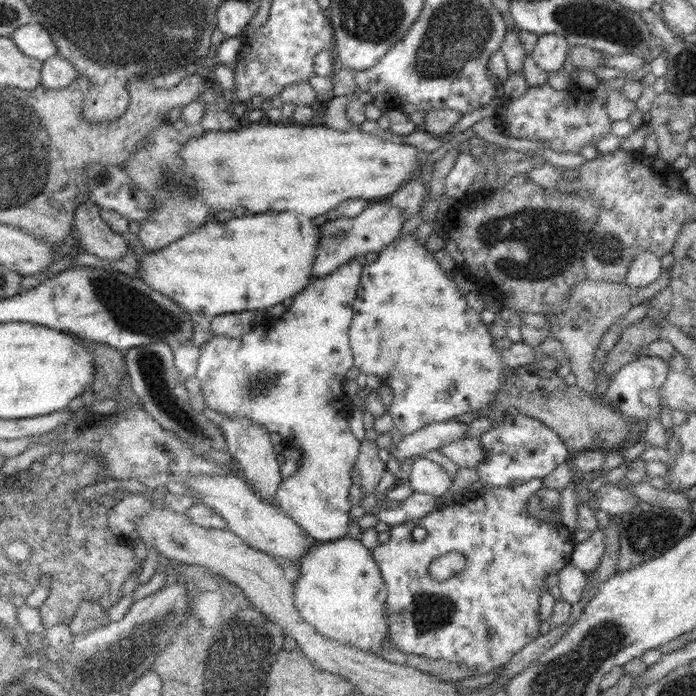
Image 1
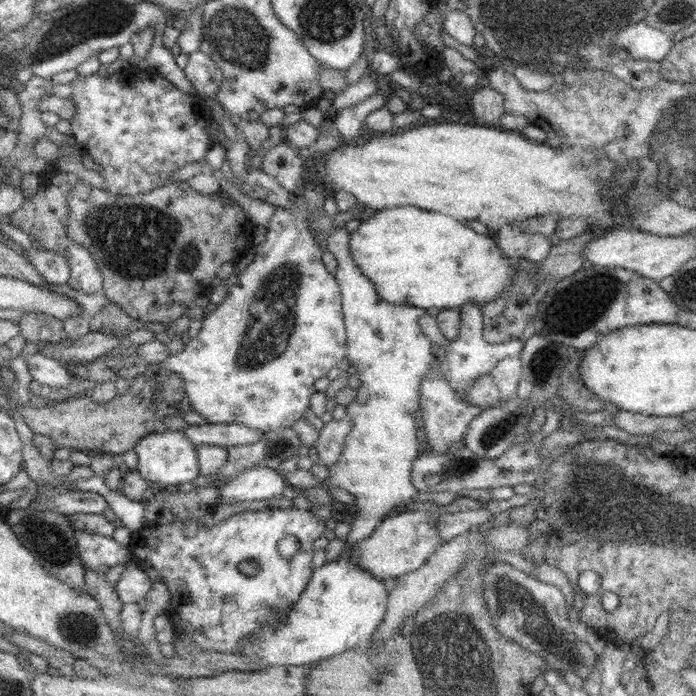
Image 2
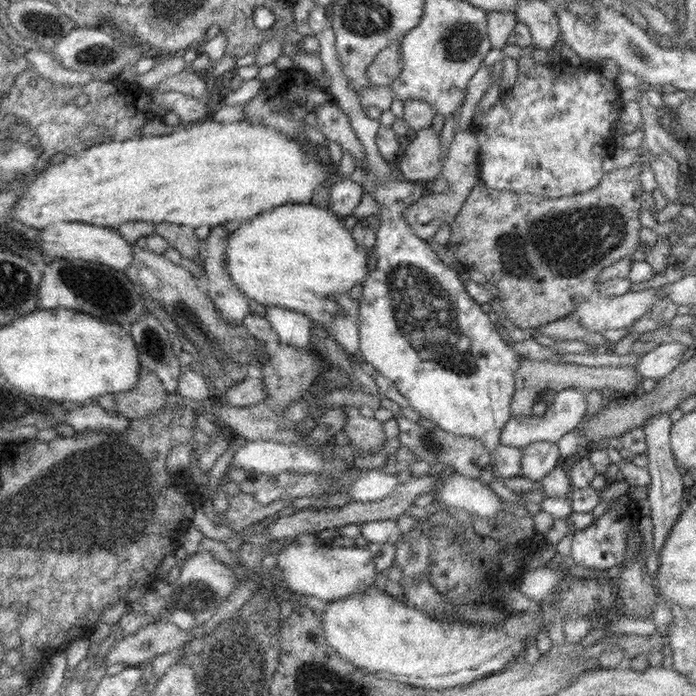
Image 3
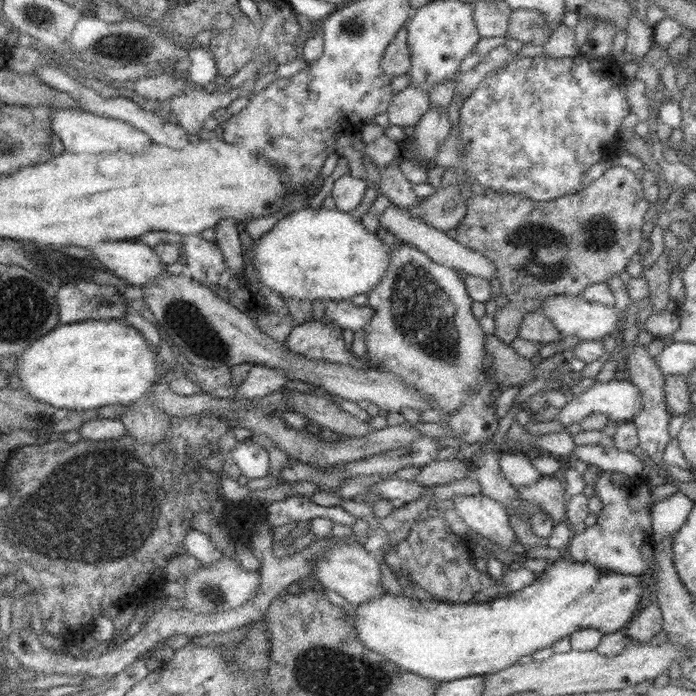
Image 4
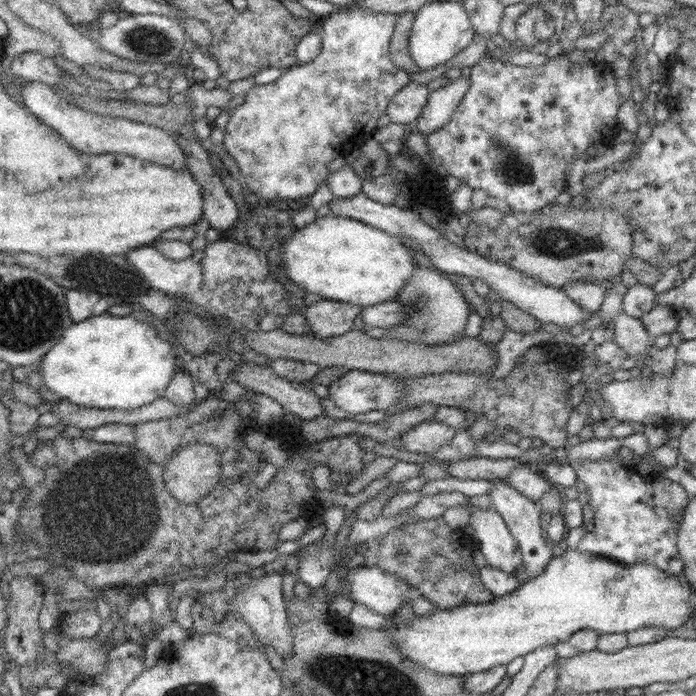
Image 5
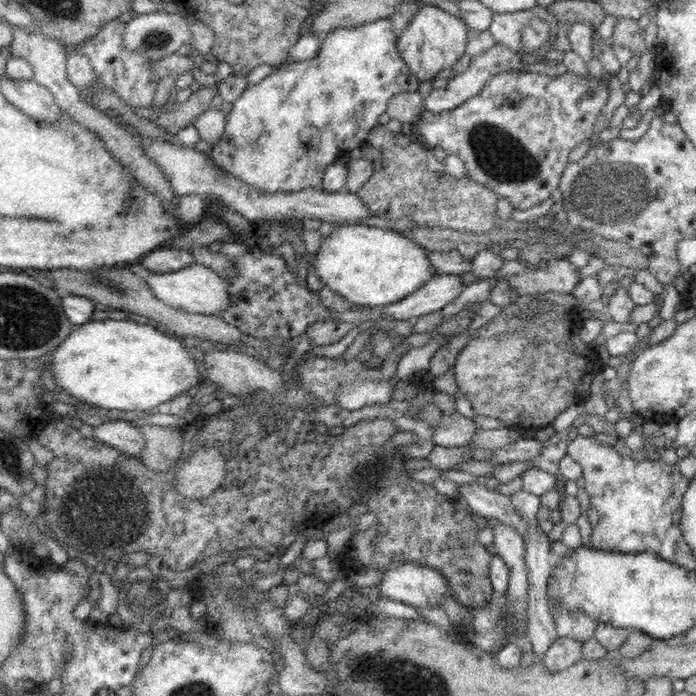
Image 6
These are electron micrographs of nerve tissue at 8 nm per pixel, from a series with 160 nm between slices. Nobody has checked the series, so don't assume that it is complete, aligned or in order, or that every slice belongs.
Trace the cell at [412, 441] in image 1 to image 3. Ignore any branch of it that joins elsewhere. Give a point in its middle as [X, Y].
[563, 414]

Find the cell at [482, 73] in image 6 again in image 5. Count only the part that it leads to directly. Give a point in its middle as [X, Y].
[443, 101]

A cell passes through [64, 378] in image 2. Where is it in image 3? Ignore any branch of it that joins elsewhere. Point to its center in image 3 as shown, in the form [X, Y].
[658, 363]

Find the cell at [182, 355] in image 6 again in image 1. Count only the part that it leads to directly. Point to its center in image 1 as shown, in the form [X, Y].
[14, 371]

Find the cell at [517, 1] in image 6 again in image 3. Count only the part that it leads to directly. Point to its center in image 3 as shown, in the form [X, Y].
[542, 19]

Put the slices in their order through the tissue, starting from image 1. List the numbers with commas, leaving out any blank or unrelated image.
1, 2, 3, 4, 5, 6

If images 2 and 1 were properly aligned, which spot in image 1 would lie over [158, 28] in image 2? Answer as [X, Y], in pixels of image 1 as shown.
[537, 28]

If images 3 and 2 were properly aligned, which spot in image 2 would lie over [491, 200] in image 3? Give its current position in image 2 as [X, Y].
[204, 196]

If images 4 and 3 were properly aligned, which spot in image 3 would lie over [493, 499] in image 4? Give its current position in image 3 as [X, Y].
[499, 498]

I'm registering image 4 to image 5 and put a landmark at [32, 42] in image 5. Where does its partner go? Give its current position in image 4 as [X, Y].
[32, 42]

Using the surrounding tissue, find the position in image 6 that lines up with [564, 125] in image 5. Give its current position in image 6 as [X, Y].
[563, 127]

